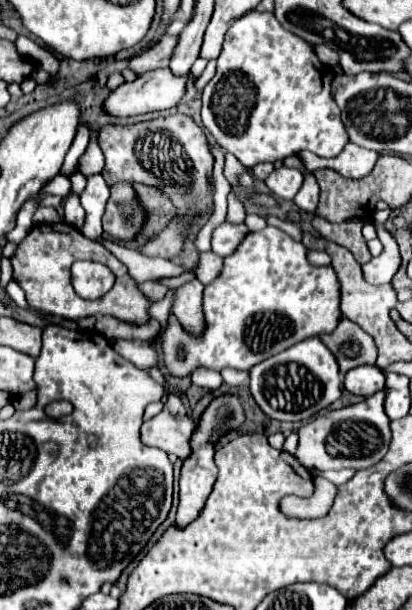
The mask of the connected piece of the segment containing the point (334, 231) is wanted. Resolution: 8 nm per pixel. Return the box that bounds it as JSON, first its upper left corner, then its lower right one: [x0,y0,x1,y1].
[312,217,372,265]

